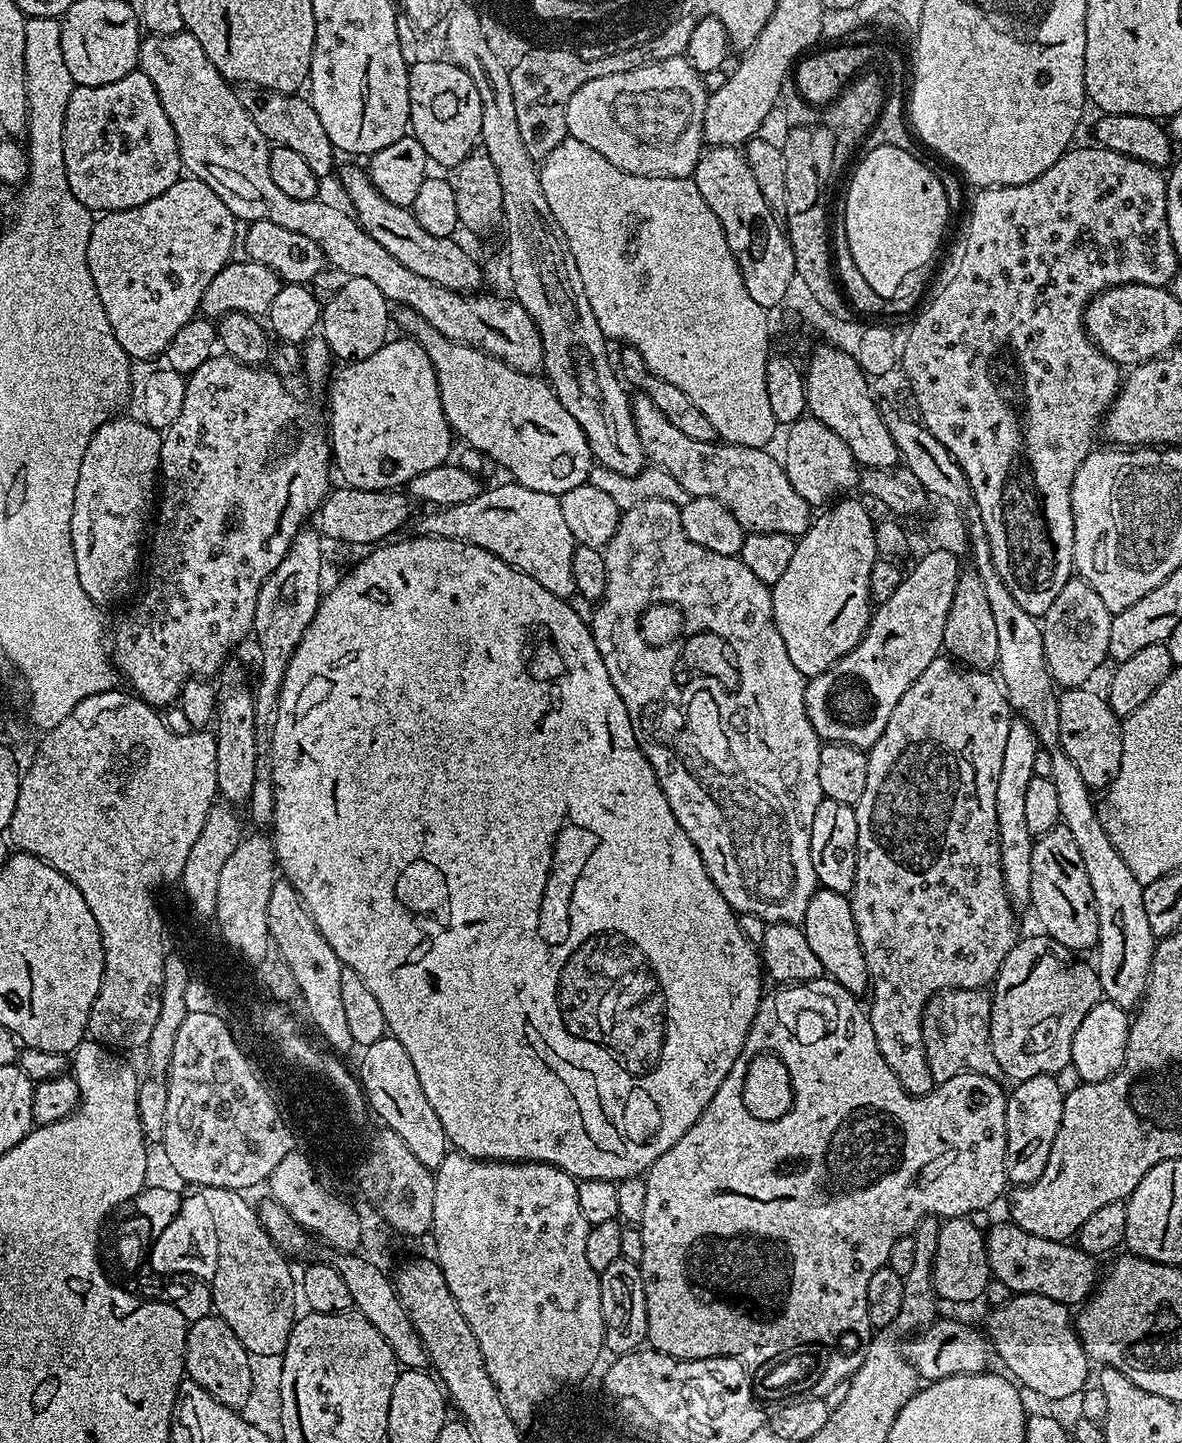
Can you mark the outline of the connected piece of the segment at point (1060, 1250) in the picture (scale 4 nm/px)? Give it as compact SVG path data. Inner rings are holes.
M1011 1222L987 1229L986 1239L992 1276L998 1282L1006 1282L1014 1294L1042 1294L1046 1298L1054 1298L1054 1302L1059 1304L1080 1306L1093 1295L1097 1287L1097 1261L1078 1246L1069 1246L1062 1240L1038 1238Z

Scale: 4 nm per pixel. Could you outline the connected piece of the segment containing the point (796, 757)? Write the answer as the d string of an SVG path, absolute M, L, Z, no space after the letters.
M650 498L649 500L637 500L629 508L623 509L620 513L620 521L618 522L618 530L614 530L614 534L610 538L610 542L605 544L603 549L604 561L606 562L606 590L603 596L600 597L595 605L590 621L592 637L597 646L602 646L604 650L604 626L600 626L600 620L604 620L604 610L626 610L622 606L626 604L636 604L636 608L640 610L651 611L651 609L661 608L662 606L672 606L682 615L681 626L692 626L692 628L710 628L710 630L718 630L718 634L722 634L724 638L728 638L728 648L726 648L726 660L732 668L611 668L608 671L610 674L610 682L614 686L614 690L618 690L618 694L622 698L622 702L626 702L626 710L630 714L630 726L634 726L634 738L638 742L638 746L642 750L644 757L650 762L650 766L654 770L654 774L658 778L658 782L662 786L662 794L666 794L666 802L670 802L670 810L674 814L674 818L678 818L678 826L682 826L682 830L686 830L686 838L690 838L690 842L694 842L694 846L698 850L698 854L704 863L706 874L710 876L714 882L714 886L718 886L718 894L722 894L722 898L731 906L733 912L748 916L757 916L760 920L765 920L765 925L771 926L774 924L790 924L793 926L799 925L806 914L806 906L810 906L810 898L816 892L818 887L816 883L816 875L814 874L814 862L810 862L810 826L814 826L814 810L818 810L818 806L823 802L824 795L822 794L822 785L818 782L818 754L822 747L820 735L814 730L814 726L810 722L810 718L806 714L806 702L804 701L804 685L806 677L798 670L798 666L794 666L794 662L790 662L790 654L786 654L786 646L782 643L782 636L778 634L778 630L774 626L774 618L772 617L772 589L769 585L758 582L758 578L751 573L750 569L740 561L739 556L727 556L726 554L714 554L714 550L706 550L706 546L698 546L698 542L690 542L690 538L686 538L686 534L682 531L682 520L680 518L680 505L674 502L662 502L660 498Z

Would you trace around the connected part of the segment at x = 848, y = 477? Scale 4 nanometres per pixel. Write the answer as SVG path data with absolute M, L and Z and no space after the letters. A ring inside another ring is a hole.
M803 416L789 425L787 432L784 456L782 455L784 472L790 478L794 490L810 506L826 501L829 503L839 497L842 494L840 492L857 485L858 465L850 454L849 447L828 426L811 416Z

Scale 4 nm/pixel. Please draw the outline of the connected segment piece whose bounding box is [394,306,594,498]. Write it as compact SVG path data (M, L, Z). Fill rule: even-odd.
M403 306L397 307L394 312L394 324L400 328L408 328L407 335L420 341L421 346L430 354L430 362L434 366L434 374L438 378L438 394L442 398L442 410L448 419L448 425L452 427L453 433L457 437L460 436L465 445L474 450L478 450L482 454L486 454L491 460L496 461L501 469L505 468L509 472L511 479L515 483L526 486L530 490L542 490L542 494L550 494L557 498L564 495L566 490L574 490L574 486L585 483L587 481L590 470L594 467L592 459L592 451L586 442L586 434L582 430L582 426L578 426L578 422L574 422L574 417L571 416L570 410L566 410L566 406L562 406L562 402L558 402L556 392L552 389L551 384L547 379L541 378L539 375L531 372L519 372L510 366L506 366L506 362L502 362L493 356L487 356L482 350L471 348L468 344L456 344L452 340L446 339L442 334L438 334L438 330L434 330L422 318L422 314L418 314L412 308Z

